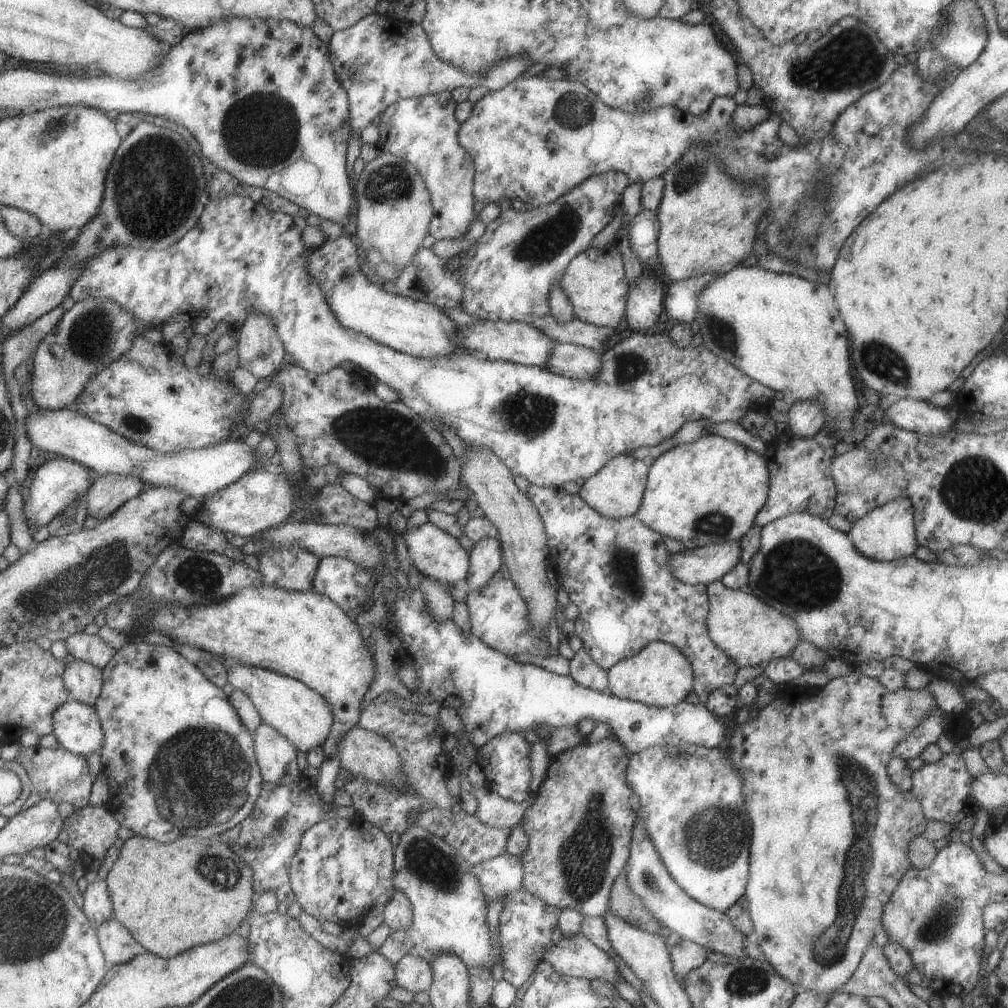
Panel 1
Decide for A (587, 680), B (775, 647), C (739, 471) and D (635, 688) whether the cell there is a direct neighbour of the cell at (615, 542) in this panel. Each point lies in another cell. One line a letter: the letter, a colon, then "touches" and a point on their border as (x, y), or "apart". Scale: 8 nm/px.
A: touches (592, 659)
B: touches (708, 632)
C: touches (647, 526)
D: touches (669, 644)

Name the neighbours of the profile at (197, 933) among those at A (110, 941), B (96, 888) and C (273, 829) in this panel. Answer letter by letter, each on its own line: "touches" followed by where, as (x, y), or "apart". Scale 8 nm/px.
A: touches (129, 933)
B: touches (109, 897)
C: touches (241, 860)

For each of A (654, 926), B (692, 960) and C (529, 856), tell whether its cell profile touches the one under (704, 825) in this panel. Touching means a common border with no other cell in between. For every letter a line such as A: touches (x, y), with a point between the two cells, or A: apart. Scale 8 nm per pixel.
A: apart
B: apart
C: touches (629, 785)

